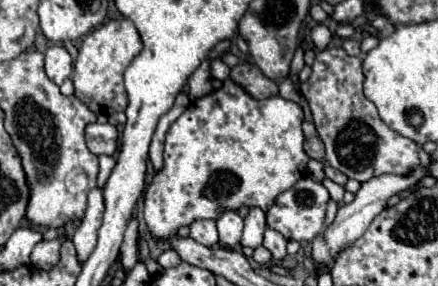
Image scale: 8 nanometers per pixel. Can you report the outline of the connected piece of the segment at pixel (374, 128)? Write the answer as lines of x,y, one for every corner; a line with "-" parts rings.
330,47
316,53
312,75
300,85
300,93
312,109
318,135
326,145
326,163
342,171
348,179
356,179
360,183
368,181
372,175
404,175
404,171
412,171
412,167
420,165
418,145
392,131
378,117
376,105
362,93
362,83
362,61
358,57
350,57
342,47

